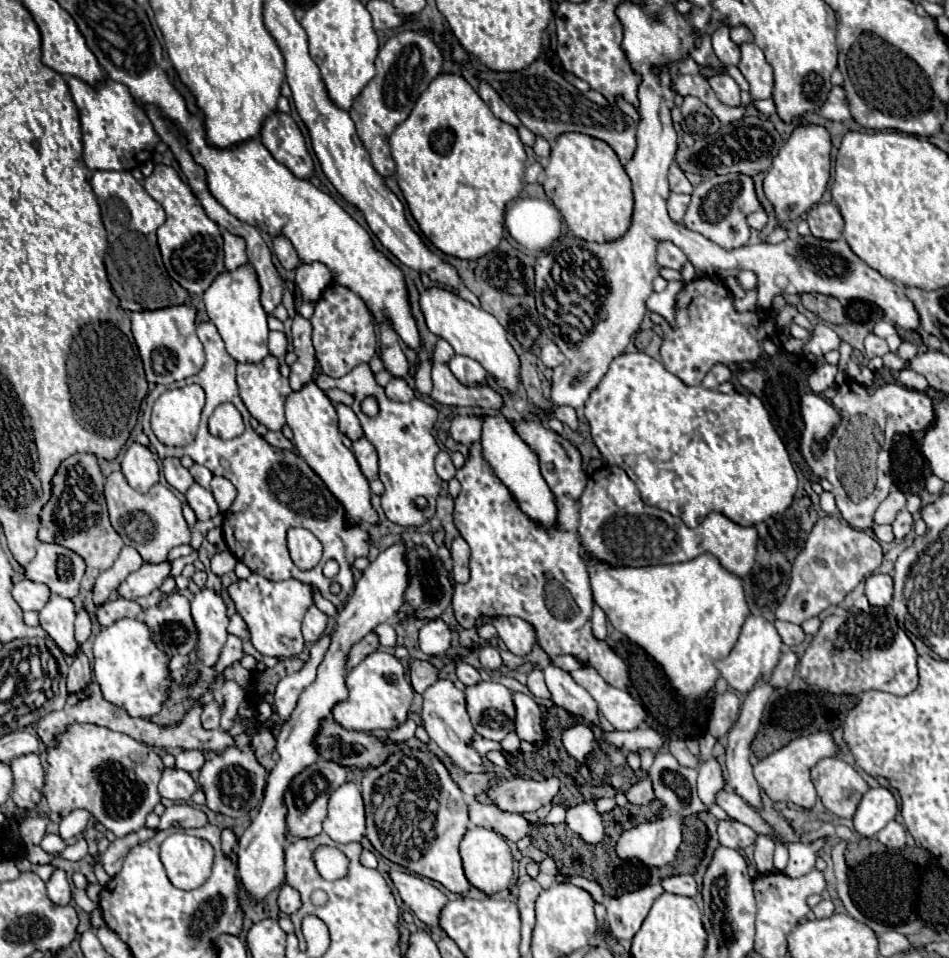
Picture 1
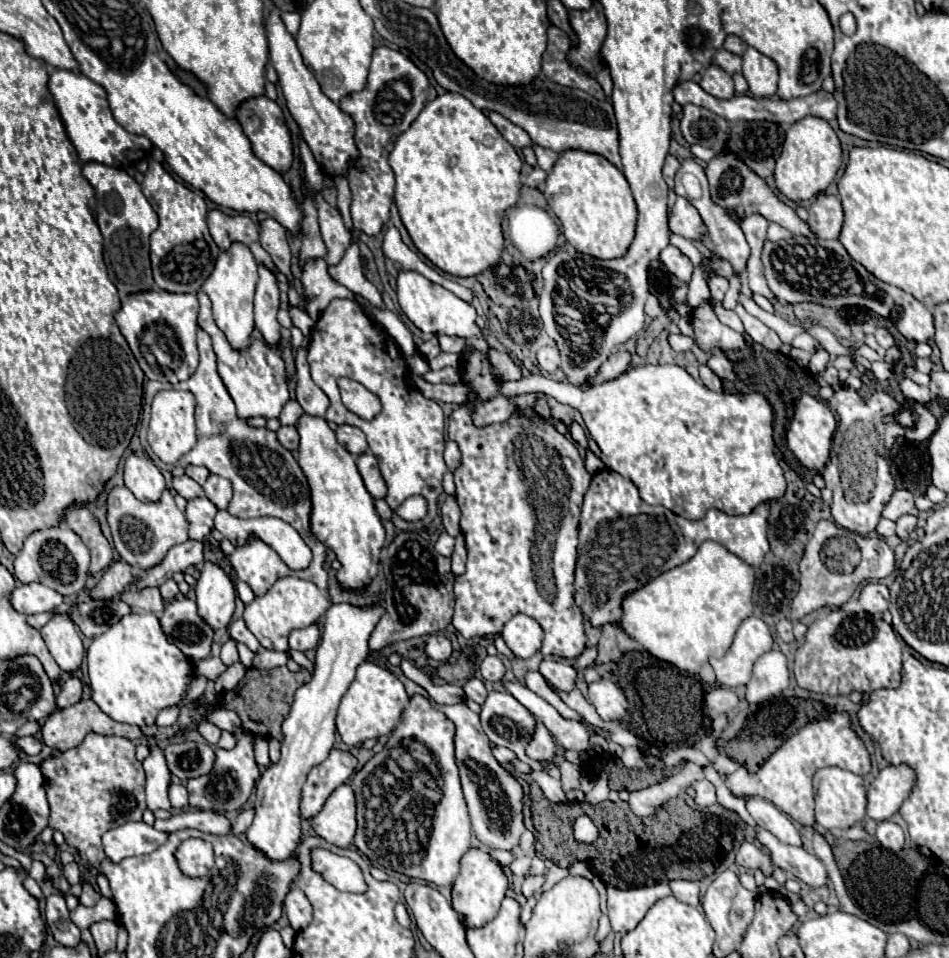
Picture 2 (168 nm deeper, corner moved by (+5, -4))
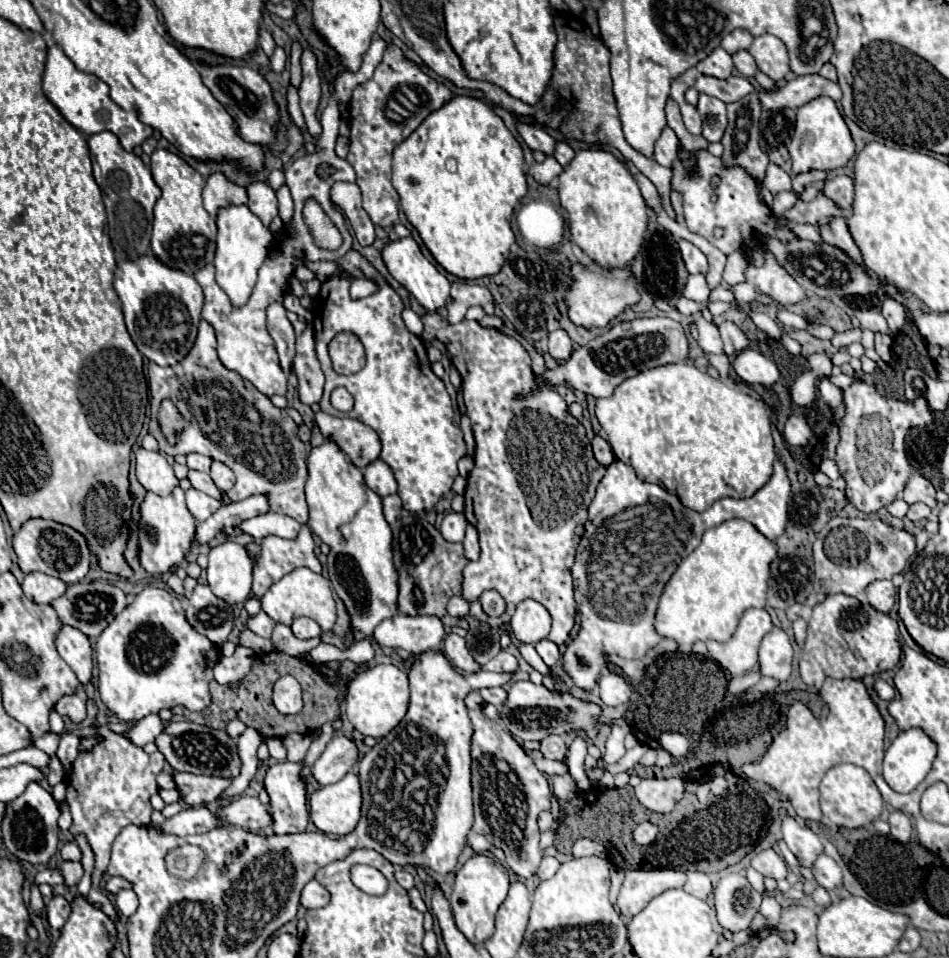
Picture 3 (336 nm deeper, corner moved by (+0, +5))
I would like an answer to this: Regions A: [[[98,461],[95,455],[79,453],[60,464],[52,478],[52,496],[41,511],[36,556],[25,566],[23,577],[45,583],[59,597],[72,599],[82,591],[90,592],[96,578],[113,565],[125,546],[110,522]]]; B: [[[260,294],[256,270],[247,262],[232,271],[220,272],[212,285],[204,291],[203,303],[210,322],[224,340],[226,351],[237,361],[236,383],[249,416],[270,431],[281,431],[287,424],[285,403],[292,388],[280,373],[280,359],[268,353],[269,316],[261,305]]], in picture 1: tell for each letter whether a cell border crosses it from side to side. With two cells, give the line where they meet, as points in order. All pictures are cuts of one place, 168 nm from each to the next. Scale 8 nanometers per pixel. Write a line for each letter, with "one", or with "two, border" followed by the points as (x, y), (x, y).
A: two, border (38, 542), (58, 542), (82, 557), (85, 563), (80, 581), (82, 590)
B: two, border (268, 354), (257, 362), (237, 362)

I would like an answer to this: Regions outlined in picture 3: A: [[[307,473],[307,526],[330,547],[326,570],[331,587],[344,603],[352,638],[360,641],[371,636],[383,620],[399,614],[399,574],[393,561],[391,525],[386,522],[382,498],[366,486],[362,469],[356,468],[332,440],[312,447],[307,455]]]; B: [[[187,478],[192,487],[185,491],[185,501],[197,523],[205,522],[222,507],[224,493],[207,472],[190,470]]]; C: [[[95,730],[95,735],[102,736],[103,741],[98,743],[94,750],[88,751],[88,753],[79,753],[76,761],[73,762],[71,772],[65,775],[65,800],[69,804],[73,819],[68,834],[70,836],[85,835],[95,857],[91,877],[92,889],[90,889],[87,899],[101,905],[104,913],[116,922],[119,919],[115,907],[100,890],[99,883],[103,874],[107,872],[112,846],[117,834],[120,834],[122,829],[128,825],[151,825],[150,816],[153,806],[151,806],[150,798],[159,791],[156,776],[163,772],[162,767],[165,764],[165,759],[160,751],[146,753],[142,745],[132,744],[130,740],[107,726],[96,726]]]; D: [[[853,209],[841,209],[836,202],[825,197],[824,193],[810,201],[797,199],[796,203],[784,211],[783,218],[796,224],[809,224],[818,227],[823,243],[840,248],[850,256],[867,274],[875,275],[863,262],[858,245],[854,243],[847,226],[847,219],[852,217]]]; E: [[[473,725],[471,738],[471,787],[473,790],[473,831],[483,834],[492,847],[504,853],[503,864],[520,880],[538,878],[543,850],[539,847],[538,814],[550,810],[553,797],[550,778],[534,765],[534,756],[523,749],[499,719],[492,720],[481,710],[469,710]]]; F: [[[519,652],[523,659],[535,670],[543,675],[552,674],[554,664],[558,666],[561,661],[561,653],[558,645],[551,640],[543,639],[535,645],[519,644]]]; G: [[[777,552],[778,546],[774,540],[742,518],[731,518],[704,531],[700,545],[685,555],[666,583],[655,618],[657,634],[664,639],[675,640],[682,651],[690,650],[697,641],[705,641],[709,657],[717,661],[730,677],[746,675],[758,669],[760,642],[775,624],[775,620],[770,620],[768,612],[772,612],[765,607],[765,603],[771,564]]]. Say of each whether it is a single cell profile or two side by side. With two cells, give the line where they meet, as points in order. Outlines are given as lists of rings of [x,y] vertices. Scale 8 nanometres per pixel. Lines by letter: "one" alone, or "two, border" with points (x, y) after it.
A: one
B: two, border (192, 487), (208, 494), (223, 501)
C: one
D: two, border (846, 219), (836, 216), (818, 227)
E: one
F: two, border (534, 645), (533, 648), (539, 657), (552, 668)
G: two, border (765, 608), (749, 607), (746, 609), (726, 641), (713, 639), (705, 641)

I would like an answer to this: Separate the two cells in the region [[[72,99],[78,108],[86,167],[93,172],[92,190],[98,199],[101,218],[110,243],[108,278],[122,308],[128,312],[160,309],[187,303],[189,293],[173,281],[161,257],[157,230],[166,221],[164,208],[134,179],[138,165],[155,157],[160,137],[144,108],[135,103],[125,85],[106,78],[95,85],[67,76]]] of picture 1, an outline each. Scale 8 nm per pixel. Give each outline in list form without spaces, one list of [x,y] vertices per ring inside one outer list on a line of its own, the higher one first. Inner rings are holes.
[[[67,76],[72,99],[78,108],[83,143],[83,158],[91,171],[111,170],[134,172],[138,165],[155,157],[160,137],[144,108],[135,103],[125,85],[106,78],[95,85],[74,76]]]
[[[93,171],[92,190],[98,199],[101,218],[110,243],[108,278],[122,308],[128,312],[160,309],[187,303],[189,293],[173,281],[161,257],[157,230],[166,221],[164,208],[144,189],[142,181],[134,179],[130,171]]]

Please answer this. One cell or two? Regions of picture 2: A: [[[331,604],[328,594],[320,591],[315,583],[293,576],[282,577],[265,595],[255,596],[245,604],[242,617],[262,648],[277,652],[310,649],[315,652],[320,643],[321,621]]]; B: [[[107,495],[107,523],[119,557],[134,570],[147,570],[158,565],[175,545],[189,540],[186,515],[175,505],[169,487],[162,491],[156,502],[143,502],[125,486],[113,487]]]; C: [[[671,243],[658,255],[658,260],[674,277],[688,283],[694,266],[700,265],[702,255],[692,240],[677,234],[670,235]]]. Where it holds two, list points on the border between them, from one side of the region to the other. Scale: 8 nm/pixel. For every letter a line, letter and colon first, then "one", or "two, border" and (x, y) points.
A: two, border (320, 623), (316, 621), (308, 625), (296, 627), (287, 637), (290, 649)
B: one
C: two, border (670, 244), (676, 246), (694, 265)

